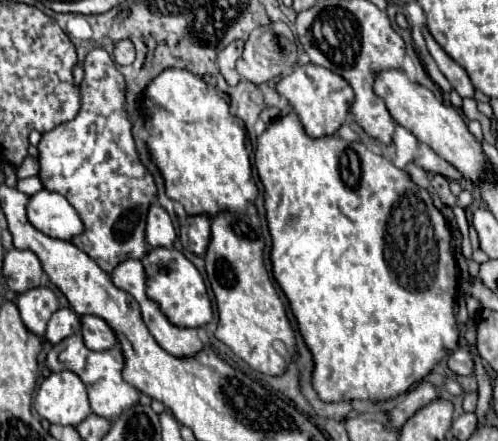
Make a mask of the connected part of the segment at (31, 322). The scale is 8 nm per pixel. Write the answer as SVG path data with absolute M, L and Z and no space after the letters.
M35 287L19 295L17 309L23 325L37 337L45 335L49 317L59 309L59 301L49 287Z

